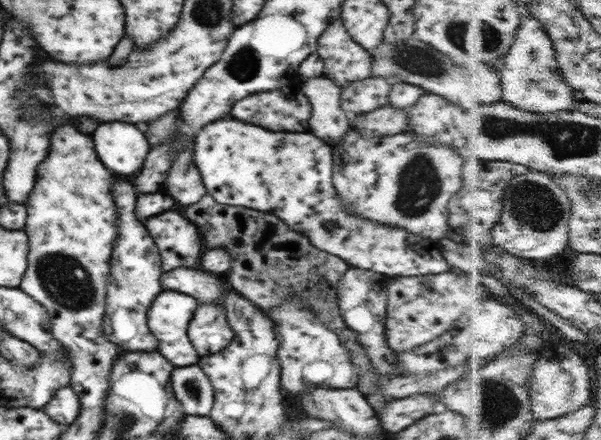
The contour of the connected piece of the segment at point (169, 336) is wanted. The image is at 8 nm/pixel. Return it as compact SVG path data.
M162 290L148 308L148 327L157 339L157 351L175 367L186 367L199 362L201 358L189 340L187 329L199 306L197 299L179 291Z

